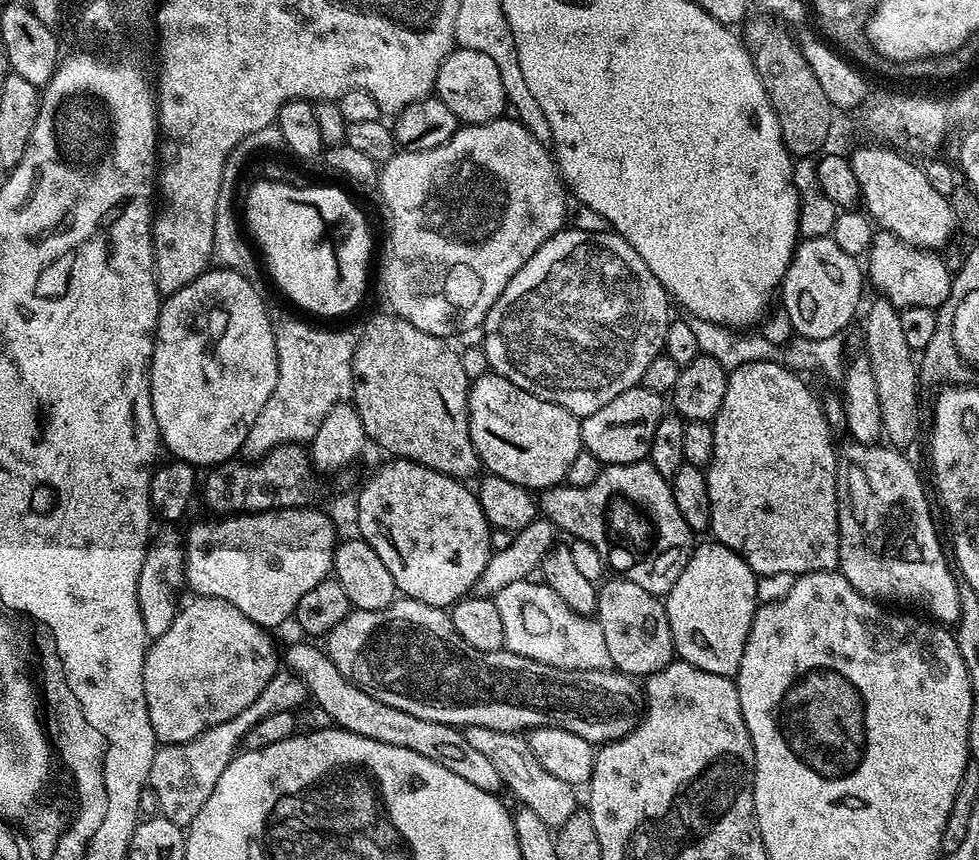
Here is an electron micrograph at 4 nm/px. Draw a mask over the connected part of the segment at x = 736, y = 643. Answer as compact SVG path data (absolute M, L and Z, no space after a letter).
M697 543L682 574L678 574L678 582L674 582L664 600L675 655L698 666L698 670L735 677L758 607L756 583L756 573L737 552L725 544Z

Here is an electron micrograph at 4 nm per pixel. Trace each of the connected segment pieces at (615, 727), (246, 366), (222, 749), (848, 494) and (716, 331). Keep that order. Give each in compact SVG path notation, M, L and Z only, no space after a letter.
M397 598L393 600L390 606L377 612L362 610L361 608L349 611L346 619L338 622L338 626L334 626L334 630L328 633L326 643L328 643L328 646L326 645L327 656L332 660L334 666L362 690L369 692L374 698L378 698L380 702L384 702L388 706L394 706L397 710L404 710L416 718L428 719L430 722L463 726L464 728L486 726L490 730L515 732L517 734L533 728L561 728L562 730L570 730L570 734L578 734L578 738L586 738L593 746L603 746L610 743L611 740L620 740L624 736L629 736L640 725L642 713L646 708L646 697L641 685L633 677L624 675L623 672L607 668L555 668L546 662L538 662L534 658L526 658L522 654L514 654L507 650L498 652L478 650L466 642L458 630L454 630L451 615L445 609L435 608L426 602L418 602L417 600Z
M213 267L204 272L197 280L182 286L173 296L167 297L160 305L160 317L156 323L156 345L152 351L152 367L148 373L150 382L150 394L152 395L152 405L154 406L154 418L158 422L160 438L165 449L168 448L173 453L175 459L182 460L186 464L201 466L215 466L217 464L227 464L233 459L235 452L239 453L246 442L246 434L254 426L262 406L274 394L274 386L278 386L278 354L276 353L276 334L271 324L269 316L269 305L264 305L264 300L260 297L261 289L251 285L242 275L232 273L228 269Z
M286 670L277 671L276 676L267 683L266 689L258 694L258 698L234 718L211 727L186 743L157 747L148 775L148 786L155 794L159 813L180 827L186 828L192 824L198 810L213 793L223 770L232 761L246 730L272 714L295 711L305 700L307 702L309 696L308 687L300 676Z
M848 442L845 448L841 447L836 461L836 505L838 506L838 534L840 535L840 563L838 570L863 596L871 596L880 602L888 600L905 600L908 604L917 604L925 608L927 615L933 621L945 626L955 625L959 618L959 585L955 575L948 573L950 560L944 557L944 550L940 546L940 536L936 533L936 524L932 521L932 508L928 505L928 496L924 493L924 484L916 473L916 468L907 460L905 453L895 446L881 446L880 444L858 444Z
M695 318L688 320L690 330L698 341L698 350L700 355L714 358L726 369L746 366L746 362L758 362L759 360L769 360L775 364L781 364L791 372L805 374L804 372L821 372L830 379L839 381L846 371L846 360L844 362L844 336L837 335L830 338L806 338L805 336L796 336L784 345L774 345L766 340L761 334L748 336L752 334L737 335L731 328L724 328L721 324L697 320Z

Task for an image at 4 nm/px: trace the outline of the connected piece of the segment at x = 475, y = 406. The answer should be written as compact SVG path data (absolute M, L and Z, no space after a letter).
M491 370L485 371L485 373L485 376L480 376L477 380L475 377L475 379L471 381L468 390L468 425L470 426L470 442L474 442L474 450L478 454L481 465L483 465L491 475L501 476L529 490L543 490L557 487L557 485L564 480L566 470L570 470L570 462L574 462L574 458L578 458L578 454L582 450L582 445L580 443L580 420L570 410L566 410L554 402L546 402L542 398L538 398L534 394L530 394L518 386L514 386L514 382L510 382L504 376L497 376L496 373Z

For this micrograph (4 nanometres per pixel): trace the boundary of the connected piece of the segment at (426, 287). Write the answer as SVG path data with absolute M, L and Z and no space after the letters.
M503 118L499 120L491 120L485 124L466 124L457 127L456 133L449 138L449 140L442 146L438 146L434 150L418 150L417 152L406 152L403 150L397 151L395 156L391 156L384 165L380 168L380 182L378 185L378 193L380 192L380 200L384 203L384 216L388 219L388 237L384 240L384 253L379 253L378 264L380 260L380 288L384 291L384 296L388 299L388 304L393 313L402 317L406 322L410 322L410 326L418 326L418 330L426 330L426 334L434 334L435 336L442 336L445 338L452 338L455 332L472 332L481 327L484 319L488 316L489 310L494 306L494 302L498 302L498 298L502 294L502 290L506 290L506 286L510 282L510 278L514 278L514 274L518 274L518 270L522 270L522 266L531 258L538 250L538 246L542 246L554 233L561 231L565 227L564 215L568 212L568 200L566 195L566 185L560 179L560 169L556 166L553 153L549 151L545 145L540 144L532 137L527 130L521 126L518 121L506 121Z

